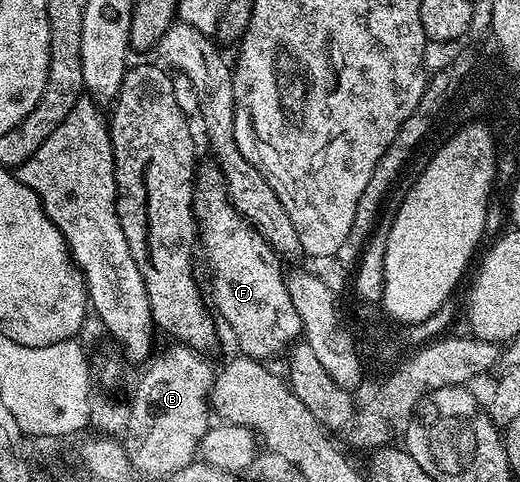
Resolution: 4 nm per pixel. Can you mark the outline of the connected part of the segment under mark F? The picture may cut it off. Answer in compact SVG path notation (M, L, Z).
M208 163L208 165L200 164L198 166L197 172L194 177L194 213L196 220L199 222L199 229L201 232L201 241L203 237L203 249L207 252L207 261L211 264L211 291L215 295L215 305L214 308L217 310L219 308L218 316L221 318L223 316L223 321L225 324L231 328L231 333L235 336L235 341L239 344L238 352L244 357L253 357L256 359L268 359L267 357L275 357L279 352L286 350L288 346L292 344L302 334L303 324L301 323L301 315L297 315L297 307L293 307L293 299L289 295L287 290L287 278L285 276L285 269L279 266L281 263L281 257L271 249L269 243L266 242L265 238L259 233L258 230L244 218L237 210L231 205L231 201L227 196L227 182L225 181L225 175L214 163Z

